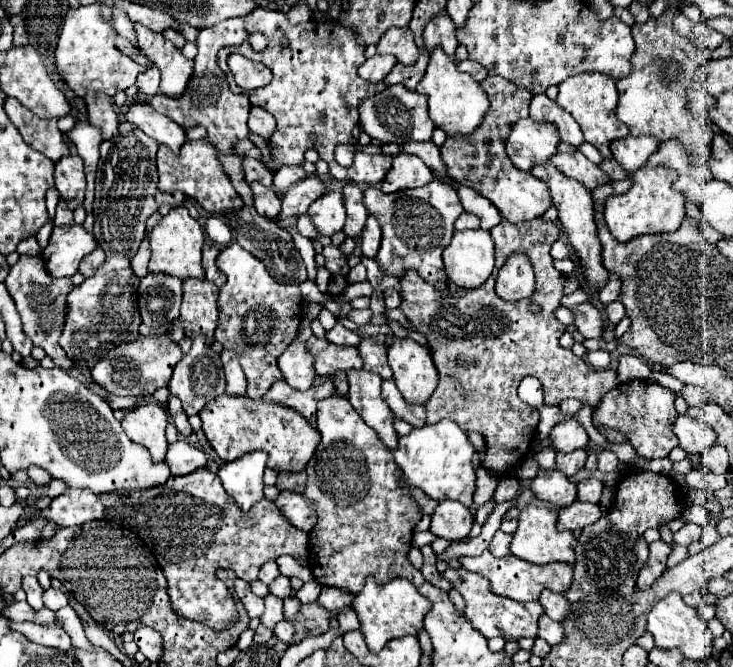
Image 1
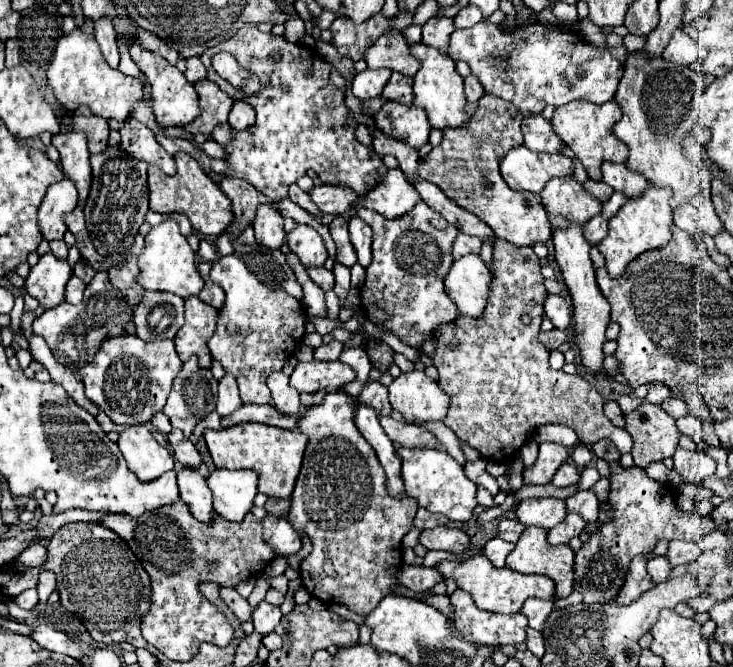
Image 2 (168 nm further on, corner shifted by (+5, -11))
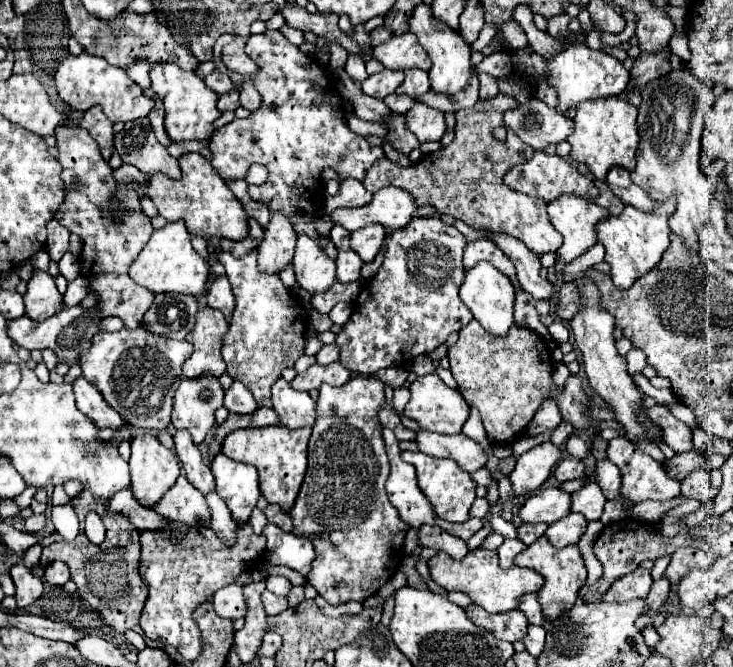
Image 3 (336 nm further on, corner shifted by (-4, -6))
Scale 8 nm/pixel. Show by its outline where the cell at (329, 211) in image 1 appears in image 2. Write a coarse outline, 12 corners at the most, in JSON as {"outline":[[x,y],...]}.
{"outline":[[306,224],[288,234],[288,246],[304,268],[328,258],[320,234]]}

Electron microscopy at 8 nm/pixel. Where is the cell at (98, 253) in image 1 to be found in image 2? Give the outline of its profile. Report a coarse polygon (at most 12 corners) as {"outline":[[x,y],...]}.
{"outline":[[72,276],[66,284],[66,302],[78,304],[84,296],[84,282]]}

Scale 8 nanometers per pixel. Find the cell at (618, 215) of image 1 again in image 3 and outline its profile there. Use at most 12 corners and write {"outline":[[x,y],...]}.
{"outline":[[675,197],[651,213],[625,205],[597,225],[617,289],[669,247]]}

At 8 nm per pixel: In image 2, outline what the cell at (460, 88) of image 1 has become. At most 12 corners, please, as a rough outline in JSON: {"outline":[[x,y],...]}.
{"outline":[[410,44],[420,60],[414,106],[432,128],[460,126],[464,82],[450,56]]}

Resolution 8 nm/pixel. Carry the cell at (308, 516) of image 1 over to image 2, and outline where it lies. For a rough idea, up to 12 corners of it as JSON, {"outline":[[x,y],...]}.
{"outline":[[266,516],[264,542],[276,556],[292,556],[302,548],[288,520]]}

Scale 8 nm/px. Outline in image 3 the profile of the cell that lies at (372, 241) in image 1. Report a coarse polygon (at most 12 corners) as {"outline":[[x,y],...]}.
{"outline":[[371,223],[351,233],[351,247],[365,263],[377,257],[385,227]]}

